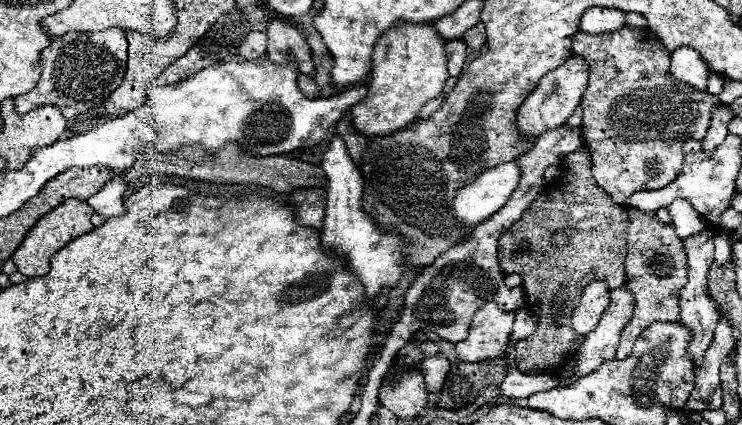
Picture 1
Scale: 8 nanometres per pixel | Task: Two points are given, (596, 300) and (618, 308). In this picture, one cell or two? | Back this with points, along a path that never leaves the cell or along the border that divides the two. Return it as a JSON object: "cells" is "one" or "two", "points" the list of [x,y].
{"cells":"two","points":[[585,337],[596,328],[602,317],[602,312],[608,308],[611,289]]}

